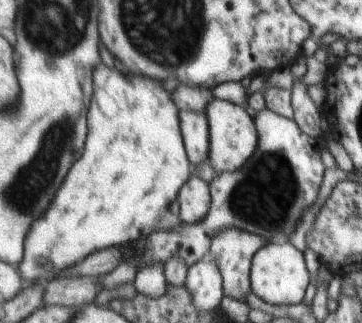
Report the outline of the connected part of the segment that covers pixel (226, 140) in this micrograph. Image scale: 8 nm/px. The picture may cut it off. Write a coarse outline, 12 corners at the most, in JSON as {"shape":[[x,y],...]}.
{"shape":[[227,100],[207,106],[209,153],[233,173],[256,148],[250,116]]}

